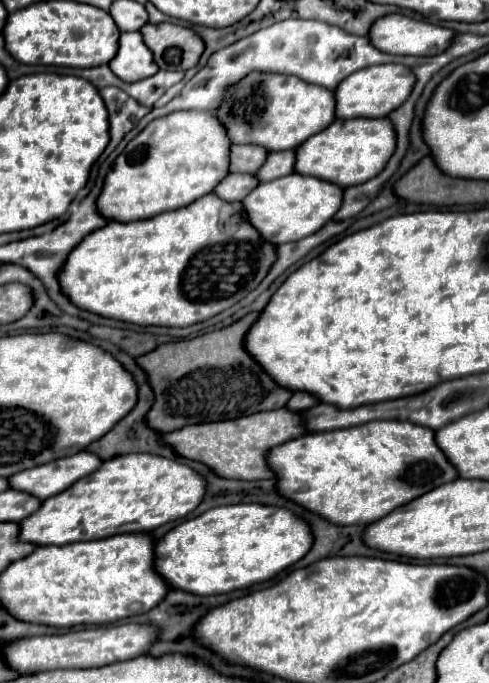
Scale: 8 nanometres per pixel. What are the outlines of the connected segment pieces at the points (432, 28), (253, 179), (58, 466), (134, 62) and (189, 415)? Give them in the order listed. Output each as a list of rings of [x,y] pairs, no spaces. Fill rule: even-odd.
[[[391,14],[385,18],[379,18],[373,26],[371,26],[371,42],[387,54],[401,54],[401,56],[435,56],[441,54],[443,50],[447,50],[447,46],[451,44],[451,38],[457,32],[451,28],[443,28],[437,24],[429,24],[429,22],[421,22],[421,20],[413,20],[401,14]]]
[[[229,174],[215,188],[215,194],[227,202],[237,202],[255,190],[255,186],[259,186],[259,178],[255,174]]]
[[[83,450],[79,454],[59,458],[43,466],[23,470],[11,476],[9,482],[11,482],[11,488],[31,492],[33,496],[45,500],[71,488],[79,478],[85,478],[87,474],[95,472],[99,466],[101,466],[101,458],[95,456],[93,452]]]
[[[121,32],[119,50],[109,62],[111,70],[125,82],[137,82],[153,76],[159,68],[151,50],[145,46],[141,32]]]
[[[251,312],[223,330],[193,340],[165,342],[137,358],[137,364],[149,374],[149,384],[155,390],[155,404],[147,414],[147,424],[153,430],[167,434],[189,424],[233,420],[283,408],[289,402],[291,390],[277,386],[263,366],[245,350],[245,336],[257,318],[259,312]]]

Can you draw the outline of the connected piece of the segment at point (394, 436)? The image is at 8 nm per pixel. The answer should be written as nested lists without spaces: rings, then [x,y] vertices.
[[[375,420],[353,428],[341,428],[331,432],[311,432],[299,436],[283,446],[275,446],[269,452],[269,464],[279,476],[279,492],[311,512],[321,514],[333,524],[373,524],[395,508],[427,494],[429,490],[453,482],[459,474],[447,460],[443,450],[435,442],[435,432],[425,426],[417,426],[401,420]]]

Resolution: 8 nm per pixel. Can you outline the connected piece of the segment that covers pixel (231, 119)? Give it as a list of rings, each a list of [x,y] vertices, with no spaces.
[[[253,72],[229,90],[225,102],[217,108],[217,114],[223,120],[233,144],[259,144],[265,146],[269,152],[289,150],[301,146],[307,138],[325,130],[335,120],[335,92],[323,86],[301,82],[295,76]]]

